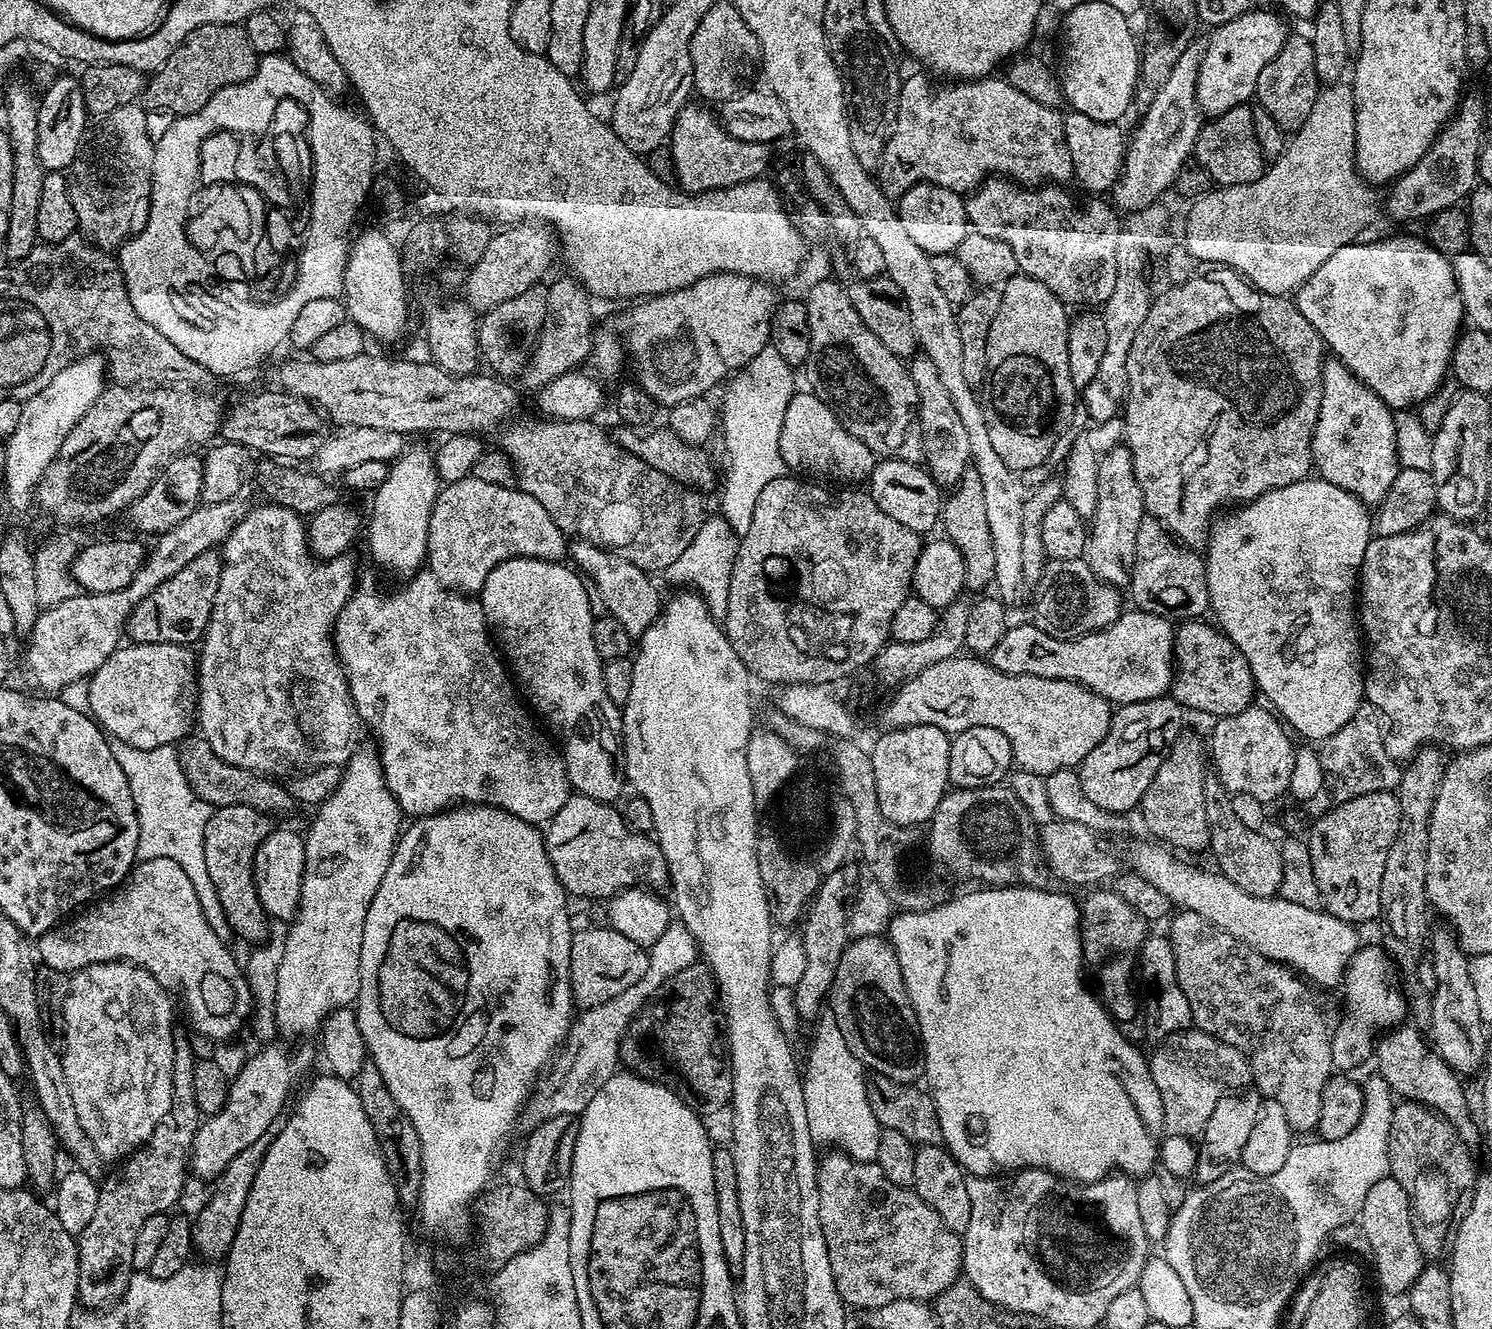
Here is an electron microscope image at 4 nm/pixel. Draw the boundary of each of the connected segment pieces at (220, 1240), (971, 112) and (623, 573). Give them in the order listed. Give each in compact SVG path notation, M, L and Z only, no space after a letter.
M267 1132L262 1134L262 1138L258 1138L258 1142L254 1142L254 1146L246 1146L246 1150L242 1150L242 1154L238 1154L238 1158L234 1158L234 1162L230 1162L230 1166L226 1166L226 1170L220 1176L216 1177L211 1185L212 1193L208 1196L208 1201L200 1208L200 1213L194 1216L192 1225L192 1243L195 1251L200 1252L205 1261L220 1262L225 1259L230 1250L230 1246L234 1242L234 1234L240 1225L242 1218L242 1210L246 1206L246 1198L250 1194L250 1186L254 1182L254 1178L258 1174L258 1166L262 1162L262 1158L266 1154L266 1150L272 1144L273 1133Z
M920 72L901 79L898 114L880 159L878 183L888 200L900 201L902 194L916 184L937 184L951 192L971 194L997 174L1020 186L1064 186L1069 183L1067 180L1073 179L1064 116L1057 109L1034 102L1034 98L1022 94L1022 90L1014 90L1004 78L952 82L949 88L935 88L927 80L929 77Z
M573 539L570 544L570 560L598 590L604 603L604 612L618 618L618 622L626 626L626 630L633 638L642 635L660 615L662 599L660 600L659 590L652 585L653 577L634 566L634 562L621 556L619 552L610 552L585 540Z

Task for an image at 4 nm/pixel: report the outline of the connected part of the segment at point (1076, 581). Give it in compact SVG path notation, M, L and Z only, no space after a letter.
M1084 558L1049 560L1039 582L1034 586L1034 592L1037 592L1034 622L1042 630L1046 630L1046 634L1063 640L1074 640L1088 632L1109 628L1122 611L1121 589L1099 580Z

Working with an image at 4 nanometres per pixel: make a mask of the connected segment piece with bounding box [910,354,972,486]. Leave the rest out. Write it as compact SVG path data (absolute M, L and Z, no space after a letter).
M923 354L911 357L910 371L916 389L920 395L920 410L918 419L920 421L920 436L924 439L923 459L926 461L928 473L932 479L941 486L954 486L963 474L965 468L969 467L972 455L970 454L970 438L966 438L966 426L962 426L962 418L958 418L958 410L954 408L954 402L950 402L950 394L946 394L946 386L942 386L942 378L938 378L938 366L930 362L930 358Z

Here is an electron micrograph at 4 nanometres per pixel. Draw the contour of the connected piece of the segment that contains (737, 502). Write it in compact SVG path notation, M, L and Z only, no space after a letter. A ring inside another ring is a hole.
M769 346L763 348L747 368L735 373L723 389L724 409L719 409L718 424L722 432L724 428L724 448L732 469L725 480L723 477L722 502L718 510L738 537L750 530L754 505L762 489L774 482L774 478L785 475L786 467L779 453L779 434L786 408L798 388L792 376L795 376L794 369L778 350Z

